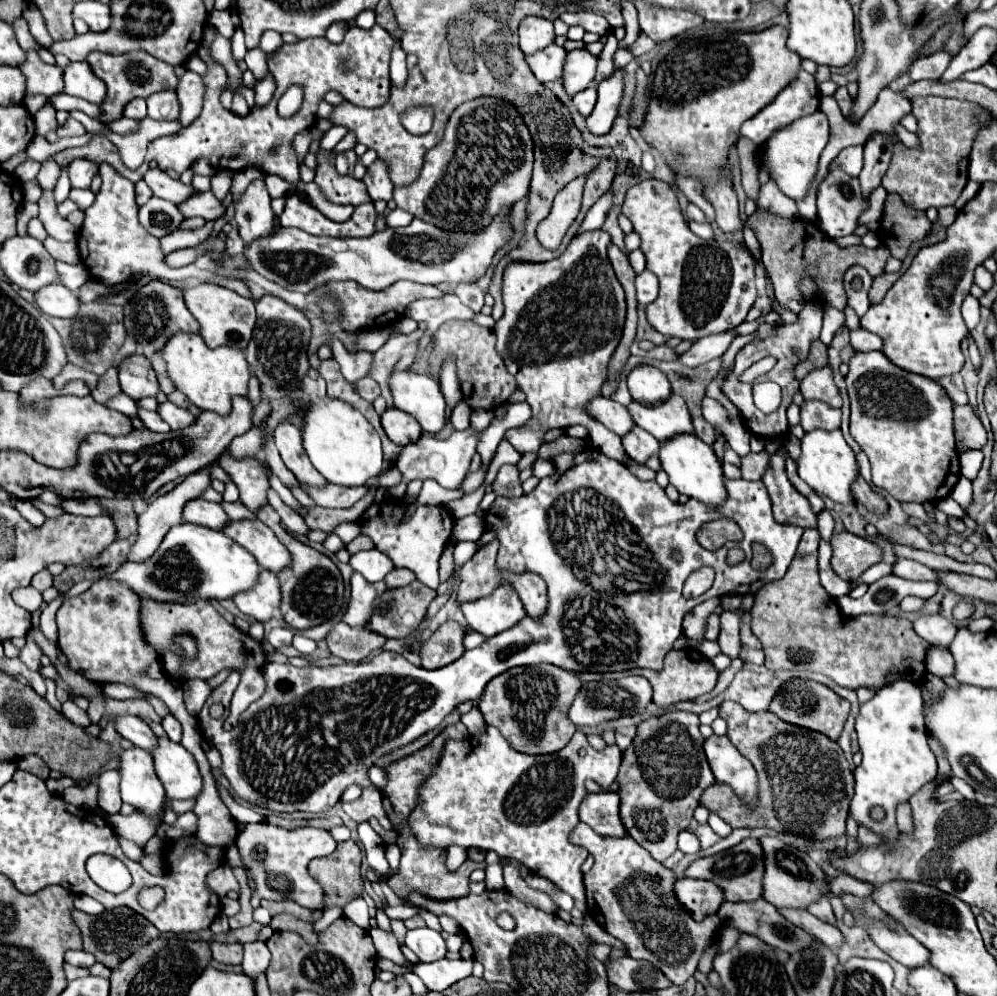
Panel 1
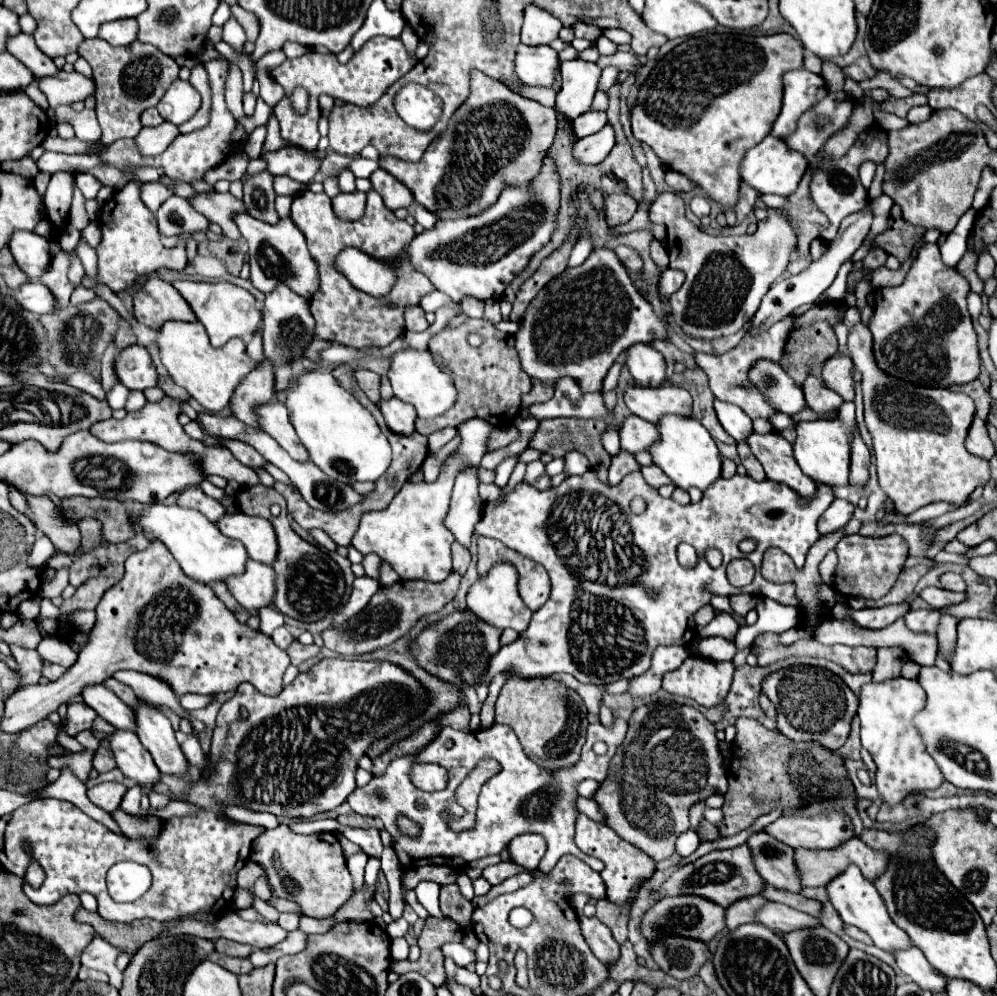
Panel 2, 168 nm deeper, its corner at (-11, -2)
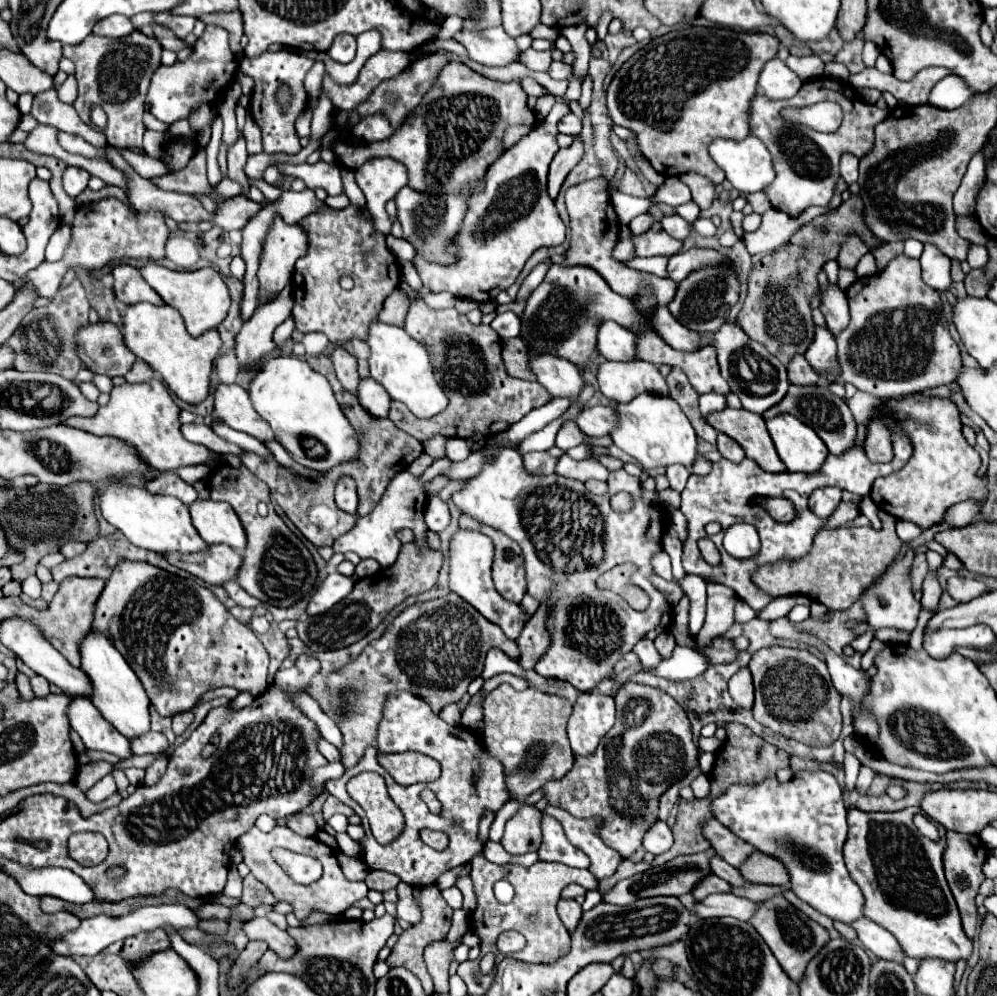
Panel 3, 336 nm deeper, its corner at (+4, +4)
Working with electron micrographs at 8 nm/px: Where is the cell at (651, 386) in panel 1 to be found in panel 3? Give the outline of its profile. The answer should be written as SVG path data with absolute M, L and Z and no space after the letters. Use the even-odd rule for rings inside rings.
M603 322L599 326L599 336L597 336L597 350L607 358L607 360L621 360L621 362L633 362L637 360L637 338L631 330L615 324L615 322Z

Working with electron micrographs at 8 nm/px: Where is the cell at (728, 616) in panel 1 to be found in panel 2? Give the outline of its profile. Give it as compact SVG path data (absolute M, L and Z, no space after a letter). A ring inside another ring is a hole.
M722 612L722 614L714 616L712 624L698 628L696 638L702 640L702 638L710 638L710 636L734 636L736 632L738 632L738 622L732 618L732 614Z

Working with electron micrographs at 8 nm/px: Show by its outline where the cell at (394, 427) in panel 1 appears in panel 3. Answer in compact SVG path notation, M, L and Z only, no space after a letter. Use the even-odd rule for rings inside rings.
M365 378L359 384L359 394L357 394L361 406L373 414L375 418L387 418L389 408L391 408L391 396L385 392L381 384L377 384L373 378Z

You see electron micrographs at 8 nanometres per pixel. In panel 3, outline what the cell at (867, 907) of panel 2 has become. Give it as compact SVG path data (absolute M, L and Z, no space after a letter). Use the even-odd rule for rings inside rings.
M803 772L793 780L779 784L775 776L769 776L765 782L757 786L731 786L723 796L713 800L715 818L735 832L745 842L753 844L757 850L779 858L791 876L791 890L805 900L809 906L819 910L821 914L829 916L831 920L841 920L845 924L853 924L855 920L863 918L863 894L861 888L849 876L845 862L843 862L843 842L847 838L847 810L841 800L841 786L839 782L827 772Z

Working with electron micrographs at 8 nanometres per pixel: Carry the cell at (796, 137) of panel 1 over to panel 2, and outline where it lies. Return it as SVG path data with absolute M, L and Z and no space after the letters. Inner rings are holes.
M766 136L758 146L750 148L740 162L740 176L742 182L752 186L758 194L778 194L778 196L790 196L798 182L802 180L806 172L806 160L800 156L800 152L792 152L780 138Z

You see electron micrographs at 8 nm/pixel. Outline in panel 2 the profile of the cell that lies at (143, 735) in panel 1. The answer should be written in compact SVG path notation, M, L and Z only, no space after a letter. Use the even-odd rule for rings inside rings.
M92 684L82 690L82 700L88 704L100 718L110 722L114 728L124 728L132 732L132 708L126 706L112 690L104 684Z

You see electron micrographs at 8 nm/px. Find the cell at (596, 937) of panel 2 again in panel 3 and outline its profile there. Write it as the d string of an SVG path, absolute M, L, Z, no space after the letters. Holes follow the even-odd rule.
M559 900L557 912L559 912L559 918L563 920L563 924L567 926L569 932L573 932L577 928L577 924L581 922L581 916L583 916L581 904L577 904L575 900Z

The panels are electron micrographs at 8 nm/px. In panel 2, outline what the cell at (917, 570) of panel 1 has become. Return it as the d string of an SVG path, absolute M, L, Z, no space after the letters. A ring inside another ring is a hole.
M948 572L948 574L944 574L944 576L940 578L940 582L942 582L942 586L944 586L946 590L952 590L952 592L966 592L966 582L964 582L964 578L962 578L960 574Z

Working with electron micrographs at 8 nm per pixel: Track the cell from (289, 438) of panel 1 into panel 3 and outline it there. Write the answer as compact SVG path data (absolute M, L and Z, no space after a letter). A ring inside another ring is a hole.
M219 384L215 392L215 416L225 420L231 428L247 432L261 442L273 442L271 426L253 410L249 392L237 384Z

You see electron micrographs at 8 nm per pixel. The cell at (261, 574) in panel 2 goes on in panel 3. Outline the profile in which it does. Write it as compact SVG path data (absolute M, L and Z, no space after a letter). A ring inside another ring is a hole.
M225 544L209 546L209 550L199 554L165 554L165 558L211 586L237 580L237 570L241 570L241 554Z

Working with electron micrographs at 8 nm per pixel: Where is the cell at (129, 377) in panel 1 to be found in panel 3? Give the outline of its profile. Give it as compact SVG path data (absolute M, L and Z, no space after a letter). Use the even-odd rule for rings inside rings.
M111 322L81 328L77 334L77 354L89 370L109 378L125 376L135 362L135 354L125 350L125 342L121 342L121 330Z

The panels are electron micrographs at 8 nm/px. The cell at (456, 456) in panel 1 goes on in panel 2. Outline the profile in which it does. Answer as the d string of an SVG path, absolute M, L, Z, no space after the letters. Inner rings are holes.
M470 468L456 476L456 484L450 498L450 510L444 518L444 526L456 536L462 546L470 546L474 526L480 520L482 500L478 496L476 468Z

